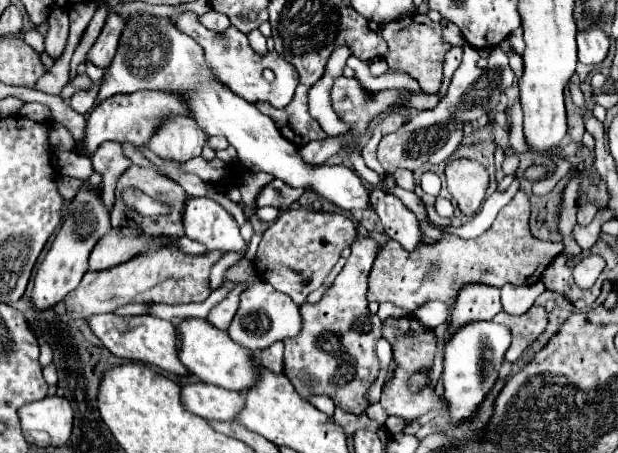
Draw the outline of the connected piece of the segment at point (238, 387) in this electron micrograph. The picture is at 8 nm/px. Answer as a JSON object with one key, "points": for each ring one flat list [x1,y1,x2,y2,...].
{"points":[[187,317,181,319,175,325,177,339,179,339,179,359,181,363,203,383,219,385,223,389,233,389,233,391,243,391,253,385,255,377,255,367,253,361,247,353,245,347,237,345,227,331,219,331,215,325,209,325,207,319,197,319,197,317]]}

